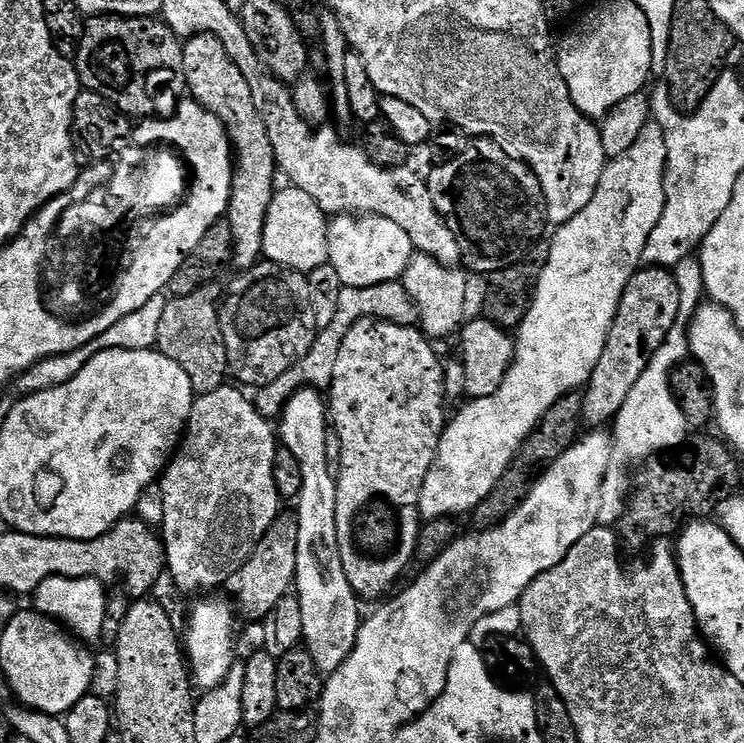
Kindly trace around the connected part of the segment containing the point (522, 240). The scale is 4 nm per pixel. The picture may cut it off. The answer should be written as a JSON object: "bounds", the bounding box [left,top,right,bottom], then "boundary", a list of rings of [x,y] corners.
{"bounds":[426,138,548,274],"boundary":[[[480,138],[467,148],[468,145],[459,154],[445,159],[448,161],[438,165],[432,173],[427,173],[426,183],[438,214],[444,219],[446,226],[454,230],[454,238],[458,238],[463,267],[469,273],[487,274],[517,264],[532,249],[533,244],[543,237],[540,235],[546,229],[548,203],[544,200],[542,186],[531,168],[506,154],[500,145],[487,138]]]}

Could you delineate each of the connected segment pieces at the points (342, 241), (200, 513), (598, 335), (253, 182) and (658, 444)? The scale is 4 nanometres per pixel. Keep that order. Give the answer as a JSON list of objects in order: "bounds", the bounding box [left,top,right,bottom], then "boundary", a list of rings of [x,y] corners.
[{"bounds":[328,214,414,288],"boundary":[[[340,214],[328,226],[328,263],[338,270],[338,278],[346,288],[378,286],[382,282],[400,280],[412,261],[414,249],[410,234],[381,216]]]},{"bounds":[158,386,282,594],"boundary":[[[225,386],[218,390],[210,390],[210,394],[202,394],[196,396],[192,402],[190,410],[190,418],[188,426],[183,433],[182,439],[175,449],[174,455],[169,459],[162,475],[158,480],[160,497],[162,498],[162,514],[163,522],[160,525],[162,539],[165,547],[165,565],[169,577],[175,586],[182,592],[192,594],[200,590],[210,590],[216,586],[223,587],[227,585],[230,578],[234,576],[246,564],[246,562],[256,552],[258,542],[266,534],[266,530],[270,530],[270,526],[275,522],[277,516],[281,515],[282,498],[278,494],[278,490],[274,486],[274,458],[278,447],[278,436],[270,425],[269,417],[264,416],[257,410],[255,403],[251,399],[248,400],[239,392],[239,387],[231,388]]]},{"bounds":[420,122,667,522],"boundary":[[[649,122],[646,126],[642,126],[642,134],[638,134],[637,140],[634,141],[634,146],[630,146],[630,150],[626,150],[626,154],[613,156],[605,163],[602,170],[602,178],[598,182],[598,190],[594,190],[594,198],[590,198],[590,202],[586,202],[586,206],[582,210],[578,210],[578,214],[574,214],[574,218],[570,218],[570,222],[561,224],[555,229],[556,237],[551,237],[550,240],[550,258],[548,259],[548,264],[540,275],[536,292],[532,296],[530,310],[514,336],[516,356],[512,360],[512,369],[504,376],[502,386],[498,386],[498,390],[494,390],[494,394],[490,394],[486,398],[478,398],[477,400],[469,399],[467,401],[468,405],[453,420],[451,417],[447,421],[444,432],[440,436],[436,460],[430,466],[430,474],[426,474],[426,482],[420,491],[421,521],[427,522],[429,520],[456,518],[459,517],[459,512],[471,514],[478,506],[478,502],[482,502],[482,498],[486,498],[486,494],[490,494],[490,490],[494,490],[494,486],[498,486],[498,478],[502,478],[502,474],[506,474],[506,470],[512,465],[516,455],[520,453],[521,446],[527,442],[528,436],[542,422],[546,410],[550,410],[550,406],[554,406],[554,402],[558,402],[558,398],[562,398],[571,392],[580,392],[587,385],[588,380],[594,374],[594,366],[598,366],[598,358],[602,358],[602,350],[606,346],[606,338],[610,334],[610,326],[616,317],[618,302],[622,298],[622,294],[626,290],[632,275],[640,271],[642,267],[640,263],[642,250],[646,250],[646,242],[650,238],[651,232],[654,231],[654,226],[658,226],[658,218],[662,218],[662,210],[666,206],[664,171],[666,170],[667,161],[664,131],[654,122]]]},{"bounds":[184,32,278,270],"boundary":[[[198,32],[195,36],[187,37],[184,45],[184,83],[191,99],[210,110],[228,130],[228,141],[232,144],[234,167],[232,169],[232,193],[228,203],[226,222],[230,226],[230,234],[234,234],[234,264],[237,269],[247,270],[261,263],[264,255],[262,234],[266,230],[266,214],[270,210],[270,202],[278,191],[276,176],[278,169],[274,158],[274,148],[270,146],[270,134],[266,130],[266,122],[262,114],[258,114],[258,106],[254,106],[254,94],[250,94],[250,82],[238,70],[234,58],[226,52],[226,46],[214,38],[209,32]]]},{"bounds":[612,255,706,460],"boundary":[[[695,255],[687,256],[678,262],[672,273],[679,290],[679,308],[674,326],[664,336],[662,346],[655,351],[650,360],[650,365],[646,366],[646,370],[642,372],[641,377],[635,382],[633,389],[630,390],[629,397],[623,402],[622,410],[619,411],[612,422],[612,427],[614,426],[614,430],[612,429],[613,451],[618,454],[620,452],[632,452],[634,457],[642,458],[641,460],[653,459],[659,454],[665,453],[662,451],[670,448],[677,447],[676,449],[679,449],[687,441],[688,428],[690,429],[690,422],[685,418],[685,412],[682,411],[680,403],[677,402],[676,396],[673,394],[671,379],[672,372],[677,365],[685,363],[691,355],[688,326],[692,323],[692,318],[703,303],[706,294],[704,291],[704,275],[702,274],[699,257]]]}]

